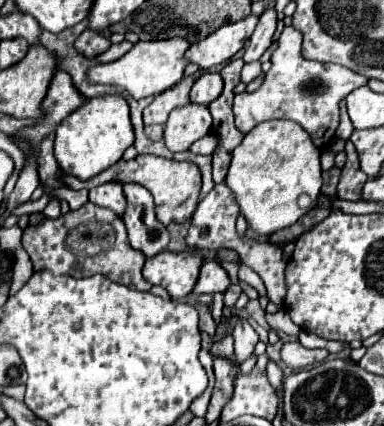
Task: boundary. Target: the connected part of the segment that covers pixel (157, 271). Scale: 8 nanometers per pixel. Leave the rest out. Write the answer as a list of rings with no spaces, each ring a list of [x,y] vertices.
[[[185,250],[185,252],[161,252],[155,258],[149,258],[143,268],[143,276],[157,286],[163,286],[173,300],[187,296],[197,278],[203,264],[201,252]]]

